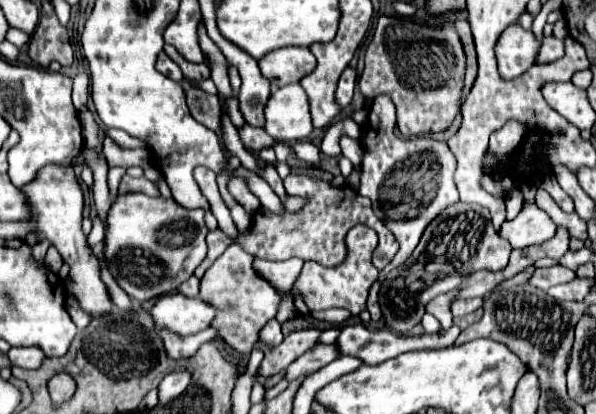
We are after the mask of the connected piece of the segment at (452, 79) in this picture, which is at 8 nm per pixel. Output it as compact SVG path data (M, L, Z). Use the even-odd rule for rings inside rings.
M380 16L378 26L374 30L372 42L368 44L366 58L364 58L364 72L360 76L360 92L364 98L374 98L378 94L392 96L398 112L398 128L402 136L424 136L430 132L446 130L452 120L456 118L460 104L462 104L462 90L464 90L464 72L466 72L466 56L460 42L460 36L454 24L444 22L442 26L426 26L414 20L404 20L398 16Z

